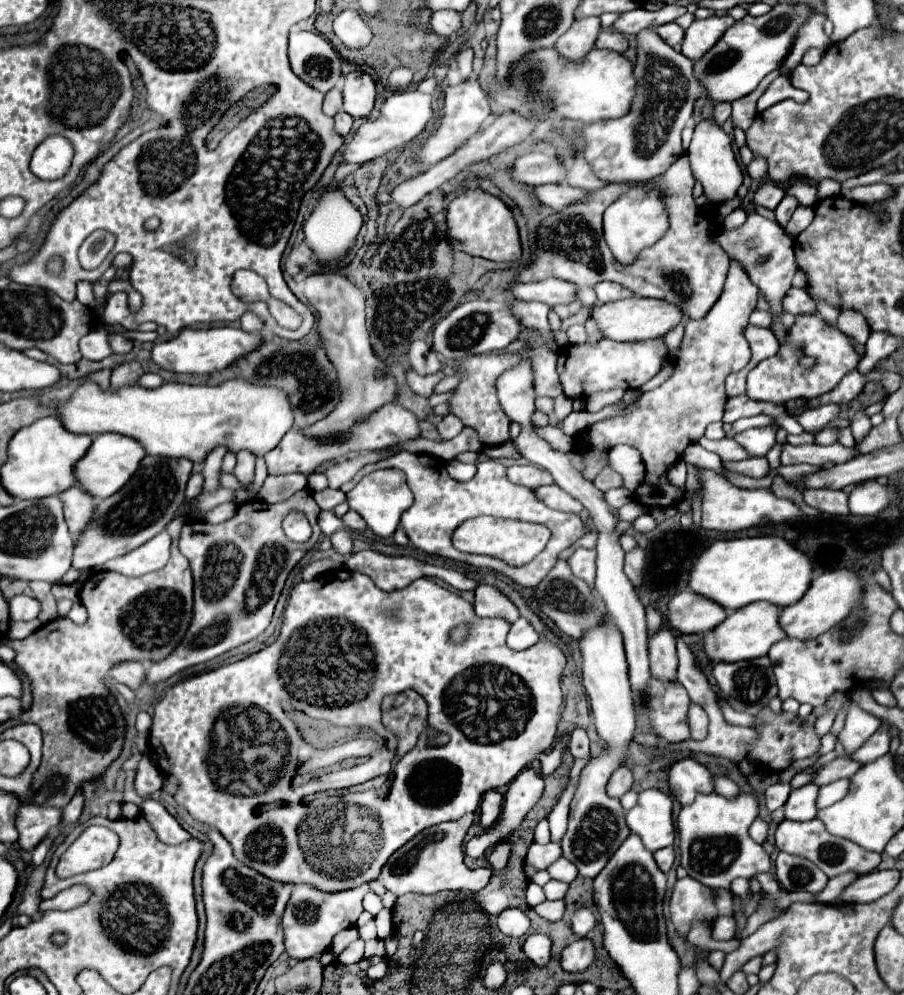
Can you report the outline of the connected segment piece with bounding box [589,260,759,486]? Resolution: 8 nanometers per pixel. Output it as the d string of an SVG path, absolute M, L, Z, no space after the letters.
M730 261L727 282L725 282L721 298L713 304L713 308L707 312L705 318L687 320L685 336L683 336L683 342L679 346L679 356L673 362L675 368L673 368L673 374L667 378L667 382L653 388L651 392L643 392L637 402L629 404L617 416L595 422L589 428L589 444L593 448L601 448L601 450L607 450L607 448L617 446L617 444L629 444L641 452L641 458L645 462L647 472L645 472L643 486L669 484L667 470L681 458L683 450L689 446L685 442L691 442L691 444L697 442L705 434L705 428L709 422L721 420L723 410L725 410L725 400L727 400L725 378L729 374L745 368L749 358L751 358L751 350L749 350L749 344L743 336L743 330L745 330L745 324L749 324L749 314L755 310L757 294L759 294L759 288L749 280L749 276L745 276L745 272L741 272L741 266L737 262Z

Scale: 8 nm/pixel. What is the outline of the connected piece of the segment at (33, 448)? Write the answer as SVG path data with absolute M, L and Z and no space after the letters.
M57 416L41 418L21 428L9 442L9 460L1 466L1 484L19 500L45 498L65 492L77 484L75 464L87 454L93 436L69 432Z

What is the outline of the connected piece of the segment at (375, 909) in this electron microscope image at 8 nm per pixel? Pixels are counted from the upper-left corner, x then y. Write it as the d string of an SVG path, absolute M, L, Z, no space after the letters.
M367 892L367 896L365 896L365 900L363 900L363 908L367 910L367 912L371 912L373 916L377 916L381 910L383 910L383 904L381 904L381 898L375 894L375 892Z

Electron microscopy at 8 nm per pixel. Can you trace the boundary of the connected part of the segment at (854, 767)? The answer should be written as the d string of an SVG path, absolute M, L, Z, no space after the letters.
M835 758L831 762L825 762L823 766L819 766L813 774L813 784L815 786L823 786L823 784L829 784L833 780L839 780L839 778L849 778L853 776L857 770L861 768L861 764L855 764L855 760L849 760L849 758Z

